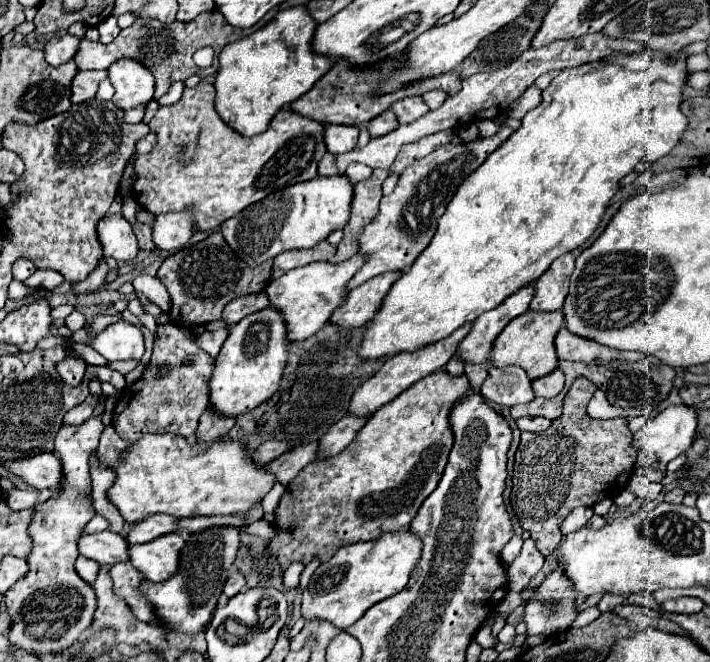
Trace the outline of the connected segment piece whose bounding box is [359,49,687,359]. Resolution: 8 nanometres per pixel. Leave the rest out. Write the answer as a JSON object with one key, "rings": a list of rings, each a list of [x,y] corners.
{"rings":[[[643,49],[641,53],[635,53],[635,55],[619,55],[619,59],[615,59],[615,63],[595,63],[595,65],[589,63],[589,65],[583,65],[583,67],[563,69],[551,81],[551,85],[543,91],[543,103],[539,107],[535,107],[533,111],[529,111],[523,117],[523,125],[507,139],[507,143],[503,143],[503,147],[499,147],[499,151],[493,151],[493,155],[487,157],[487,163],[483,163],[483,167],[473,171],[459,185],[457,195],[451,199],[451,203],[447,205],[445,213],[439,219],[439,227],[437,227],[437,233],[435,233],[433,241],[415,259],[415,263],[393,283],[393,287],[385,295],[379,311],[367,323],[367,329],[363,333],[363,341],[359,345],[359,357],[361,359],[381,359],[381,357],[391,357],[391,355],[397,355],[397,353],[403,353],[403,351],[417,351],[417,349],[423,349],[429,343],[437,343],[443,337],[449,337],[461,325],[473,323],[483,311],[491,311],[493,307],[503,303],[503,299],[507,299],[509,295],[519,291],[519,287],[525,287],[525,285],[537,281],[557,257],[561,257],[563,253],[573,251],[575,247],[583,245],[591,237],[591,233],[597,229],[597,223],[601,221],[609,199],[615,195],[619,181],[627,173],[631,173],[643,157],[646,156],[650,162],[665,157],[679,143],[679,139],[681,139],[681,135],[687,127],[687,117],[679,109],[681,91],[683,91],[685,79],[687,79],[685,55],[681,55],[675,65],[667,63],[665,59],[667,59],[667,55],[659,55],[659,53]]]}

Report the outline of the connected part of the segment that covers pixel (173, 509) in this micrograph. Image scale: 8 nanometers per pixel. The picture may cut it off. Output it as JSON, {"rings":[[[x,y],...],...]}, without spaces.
{"rings":[[[109,425],[101,433],[97,455],[103,467],[109,467],[117,473],[115,483],[107,489],[107,499],[131,525],[155,513],[165,513],[171,517],[245,513],[253,505],[259,505],[269,489],[275,485],[275,479],[271,479],[271,475],[267,475],[251,461],[251,453],[243,447],[243,443],[231,439],[223,439],[223,443],[215,443],[215,447],[199,447],[199,443],[189,445],[181,435],[143,435],[137,443],[129,445],[121,441],[119,435],[115,435],[115,429]]]}

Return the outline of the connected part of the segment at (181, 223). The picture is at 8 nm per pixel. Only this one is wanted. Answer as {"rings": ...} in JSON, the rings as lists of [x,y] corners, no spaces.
{"rings":[[[187,211],[157,215],[151,229],[155,247],[165,251],[181,249],[183,243],[187,243],[195,233],[195,227],[191,227],[191,215],[187,215]]]}

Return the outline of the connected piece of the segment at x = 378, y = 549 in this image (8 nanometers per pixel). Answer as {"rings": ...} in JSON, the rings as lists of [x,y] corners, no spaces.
{"rings":[[[409,531],[385,535],[383,539],[371,543],[353,543],[341,547],[313,573],[307,589],[303,591],[301,615],[305,617],[305,621],[329,621],[339,629],[353,625],[369,607],[399,593],[405,587],[411,567],[415,567],[419,555],[419,539],[415,539],[415,535],[411,535]]]}

